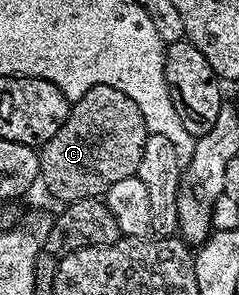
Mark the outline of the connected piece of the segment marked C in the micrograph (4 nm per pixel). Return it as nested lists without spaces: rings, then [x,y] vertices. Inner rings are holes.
[[[100,84],[83,98],[72,101],[67,118],[59,130],[46,144],[40,145],[41,158],[40,183],[45,183],[45,188],[60,202],[72,202],[75,200],[92,200],[104,197],[106,190],[115,186],[115,182],[122,178],[131,178],[137,175],[139,158],[143,158],[143,146],[151,135],[149,127],[145,125],[143,110],[123,90],[115,90],[115,86]]]

